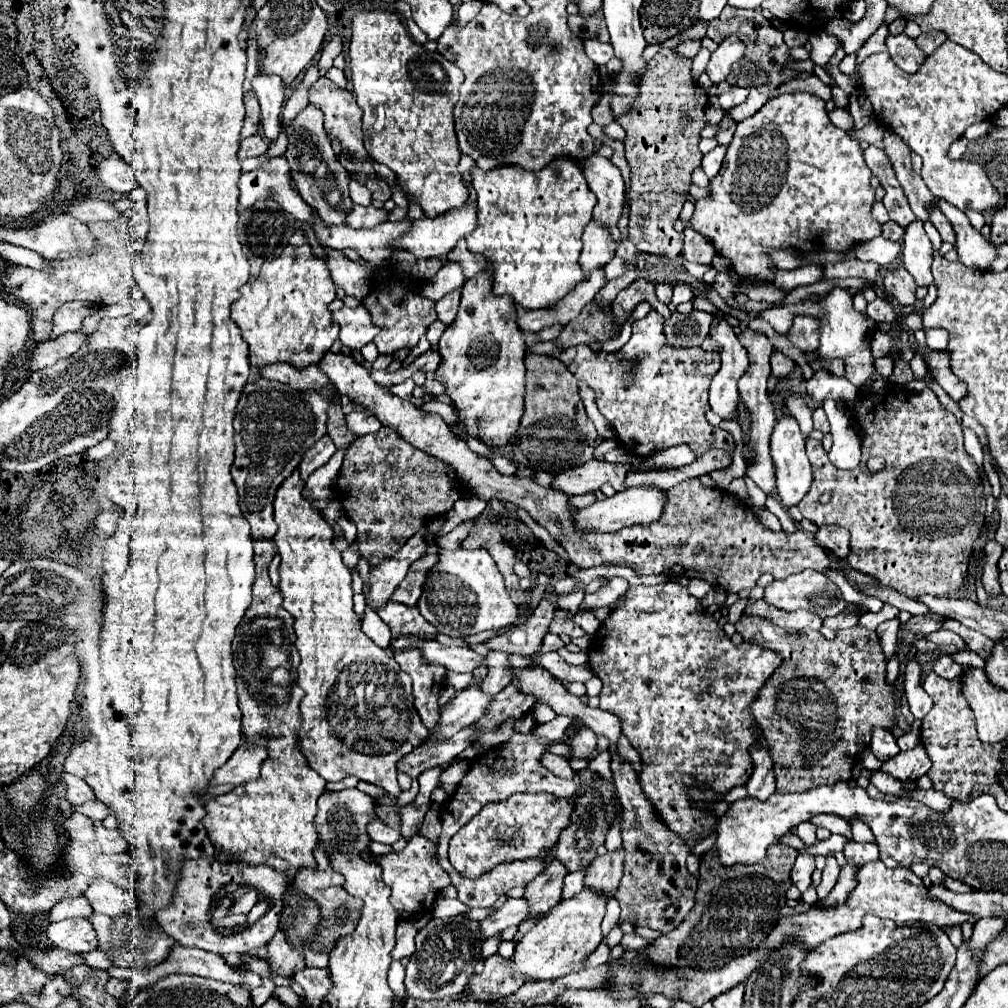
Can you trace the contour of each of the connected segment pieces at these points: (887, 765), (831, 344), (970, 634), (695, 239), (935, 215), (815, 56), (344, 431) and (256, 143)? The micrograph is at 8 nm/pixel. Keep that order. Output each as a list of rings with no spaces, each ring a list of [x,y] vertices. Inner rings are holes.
[[[916,745],[912,751],[900,751],[894,759],[882,763],[882,773],[890,773],[896,779],[922,777],[930,769],[930,759],[922,751],[922,745]]]
[[[834,287],[828,293],[828,297],[824,297],[818,303],[804,301],[804,303],[767,309],[760,312],[757,318],[767,321],[779,334],[786,334],[791,328],[795,315],[816,315],[820,319],[820,347],[818,347],[818,351],[826,359],[842,359],[844,361],[844,377],[852,385],[856,385],[858,389],[864,389],[864,393],[882,391],[888,385],[888,379],[882,377],[874,369],[876,359],[872,355],[870,343],[866,343],[866,337],[870,335],[870,331],[878,329],[878,323],[872,321],[866,313],[856,313],[854,311],[852,297],[846,293],[846,289]]]
[[[952,619],[952,621],[946,621],[942,629],[950,629],[950,631],[954,631],[954,633],[958,633],[958,635],[968,643],[968,647],[970,647],[972,651],[976,651],[980,657],[984,657],[984,659],[990,657],[994,643],[992,643],[988,637],[980,635],[978,631],[972,631],[972,629],[968,629],[968,627],[964,627],[962,623],[956,623],[954,619]]]
[[[686,227],[682,253],[684,253],[684,257],[686,257],[688,261],[702,263],[702,265],[712,265],[712,257],[714,257],[716,251],[714,251],[712,243],[708,243],[706,237],[702,237],[702,235],[696,233],[694,229]]]
[[[936,205],[930,207],[930,223],[940,231],[942,241],[948,241],[948,243],[956,241],[956,233],[952,231],[952,225],[948,223],[948,219],[944,217],[944,213]]]
[[[818,31],[818,33],[812,33],[810,35],[810,43],[812,43],[812,51],[810,51],[810,59],[818,65],[818,67],[824,67],[830,57],[842,47],[840,39],[832,37],[832,35],[826,35],[826,31]]]
[[[340,395],[332,397],[332,407],[328,409],[328,437],[334,441],[336,449],[348,449],[358,435],[346,427],[346,419],[340,407]]]
[[[252,135],[242,141],[238,155],[240,155],[240,159],[246,159],[246,157],[260,157],[266,151],[268,151],[268,143],[260,135]]]

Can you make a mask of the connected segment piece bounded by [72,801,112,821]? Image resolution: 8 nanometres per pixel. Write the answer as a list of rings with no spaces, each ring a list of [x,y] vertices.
[[[90,801],[90,803],[84,803],[84,805],[74,805],[72,811],[80,811],[80,813],[86,813],[92,817],[92,821],[102,821],[104,817],[108,817],[112,811],[100,803],[100,801]]]

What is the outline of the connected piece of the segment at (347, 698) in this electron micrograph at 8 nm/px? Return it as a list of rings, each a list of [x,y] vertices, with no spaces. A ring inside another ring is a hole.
[[[294,471],[282,483],[274,499],[274,521],[278,525],[274,543],[282,555],[278,587],[284,597],[284,609],[294,615],[294,631],[298,637],[296,649],[302,659],[298,667],[298,687],[306,693],[300,701],[302,723],[296,733],[300,739],[300,751],[308,759],[308,767],[312,767],[326,781],[342,781],[348,775],[356,775],[360,781],[398,795],[400,785],[396,781],[396,763],[428,737],[428,729],[420,723],[420,715],[414,709],[412,691],[404,689],[410,685],[410,677],[406,673],[402,675],[398,663],[386,649],[380,649],[362,633],[362,623],[356,619],[352,609],[352,575],[342,563],[342,555],[332,545],[332,527],[322,519],[320,511],[312,509],[312,501],[304,499],[302,491],[304,481],[298,471]],[[372,681],[376,685],[364,685],[362,691],[360,683]],[[392,685],[400,685],[400,691],[390,689]],[[354,717],[364,723],[356,723],[354,727]]]

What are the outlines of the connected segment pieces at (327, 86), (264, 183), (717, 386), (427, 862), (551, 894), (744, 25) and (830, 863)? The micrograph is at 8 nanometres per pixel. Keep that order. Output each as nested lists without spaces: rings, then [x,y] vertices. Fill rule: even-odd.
[[[320,77],[310,93],[310,103],[324,111],[324,129],[336,137],[342,149],[352,153],[358,161],[371,162],[363,143],[362,110],[350,91],[338,89],[328,77]]]
[[[284,155],[270,157],[258,169],[240,177],[240,209],[252,207],[260,199],[272,199],[284,207],[296,221],[304,221],[314,227],[314,215],[310,205],[290,185],[290,167]]]
[[[728,321],[712,323],[710,339],[722,345],[722,367],[712,377],[710,383],[710,409],[718,413],[726,421],[734,421],[738,417],[738,379],[744,375],[748,367],[748,355],[740,341],[736,339]]]
[[[414,835],[400,853],[374,855],[368,849],[368,855],[364,855],[364,859],[376,859],[376,863],[380,863],[382,881],[392,889],[392,905],[398,911],[400,921],[412,921],[412,919],[418,919],[420,915],[432,913],[432,901],[434,901],[436,893],[450,885],[450,877],[444,873],[444,869],[432,857],[432,849],[434,849],[434,845],[428,839]]]
[[[552,861],[544,873],[540,873],[532,883],[524,887],[524,899],[528,899],[528,919],[544,917],[556,903],[560,903],[564,877],[568,875],[566,867],[558,861]]]
[[[726,5],[724,11],[714,21],[710,21],[710,25],[706,29],[706,35],[716,43],[722,43],[728,35],[736,35],[746,45],[742,65],[736,65],[734,67],[736,73],[732,71],[732,75],[728,79],[730,85],[746,87],[746,89],[754,87],[754,89],[760,89],[760,91],[768,91],[768,89],[774,89],[782,83],[788,83],[788,81],[796,79],[796,75],[800,73],[800,71],[788,67],[792,57],[790,57],[790,49],[786,47],[786,43],[782,39],[782,31],[774,29],[768,23],[768,19],[764,19],[758,11],[736,9],[736,7]]]
[[[828,853],[828,855],[826,855],[826,865],[824,865],[824,869],[822,869],[822,881],[820,881],[820,885],[818,885],[818,897],[820,897],[820,899],[828,897],[828,893],[832,891],[832,887],[834,887],[836,881],[838,881],[838,875],[840,875],[840,867],[838,867],[838,863],[836,863],[836,859],[834,859],[834,853]]]

